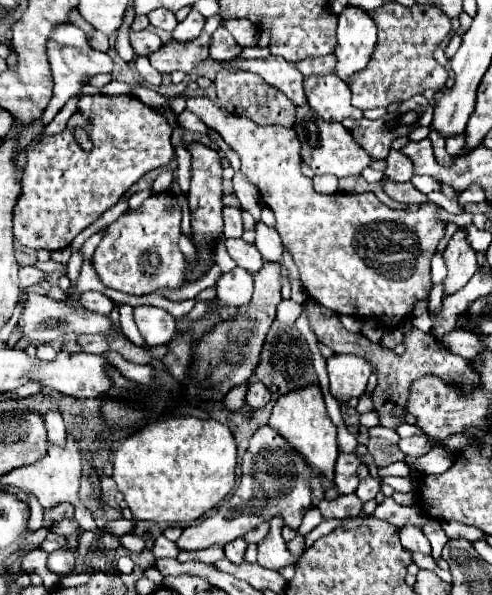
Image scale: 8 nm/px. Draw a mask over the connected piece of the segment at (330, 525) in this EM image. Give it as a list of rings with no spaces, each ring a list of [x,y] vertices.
[[[343,518],[343,520],[323,520],[321,524],[305,535],[305,549],[311,547],[313,542],[321,538],[321,536],[325,536],[329,534],[329,532],[333,532],[341,522],[345,522],[345,518]]]

